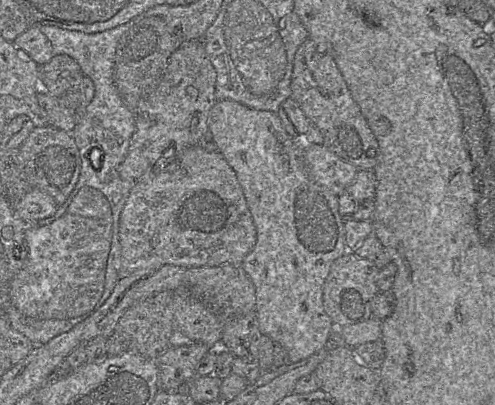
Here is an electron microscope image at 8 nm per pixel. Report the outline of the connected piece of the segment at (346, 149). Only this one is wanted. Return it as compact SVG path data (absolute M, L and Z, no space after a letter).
M308 38L297 49L291 77L291 98L297 102L311 124L318 128L323 137L323 146L343 161L359 170L372 170L379 159L379 145L359 106L354 101L347 84L329 53L319 53L316 43Z

